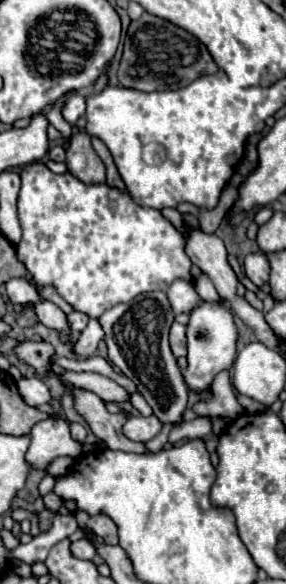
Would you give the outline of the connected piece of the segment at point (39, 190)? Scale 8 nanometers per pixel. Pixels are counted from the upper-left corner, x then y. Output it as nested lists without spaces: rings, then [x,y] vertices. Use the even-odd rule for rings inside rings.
[[[34,162],[34,164],[28,164],[24,166],[24,170],[20,172],[20,178],[22,178],[22,188],[20,188],[20,194],[18,194],[18,218],[20,218],[20,226],[22,226],[22,240],[16,248],[16,254],[18,254],[18,260],[24,262],[24,266],[28,268],[28,274],[30,274],[30,280],[32,284],[52,284],[58,294],[78,312],[84,312],[90,320],[98,320],[102,312],[106,312],[108,308],[116,306],[116,304],[122,304],[122,302],[130,302],[134,296],[142,294],[142,292],[154,292],[154,290],[162,290],[166,292],[170,288],[170,284],[176,280],[176,278],[184,278],[184,280],[192,280],[192,274],[190,274],[190,258],[186,256],[184,252],[184,238],[182,234],[172,226],[170,220],[166,220],[160,210],[154,210],[154,208],[146,208],[142,204],[138,204],[128,192],[122,192],[118,188],[112,188],[108,186],[106,182],[102,184],[84,184],[80,182],[76,176],[72,176],[70,172],[66,174],[54,174],[52,170],[48,170],[42,162]]]

